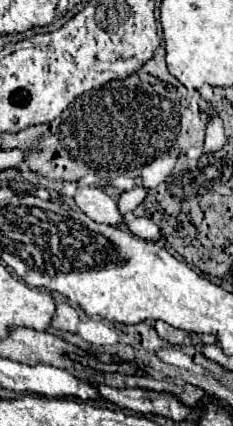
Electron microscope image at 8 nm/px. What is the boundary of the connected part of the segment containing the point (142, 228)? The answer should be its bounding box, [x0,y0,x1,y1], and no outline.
[127,217,161,241]

